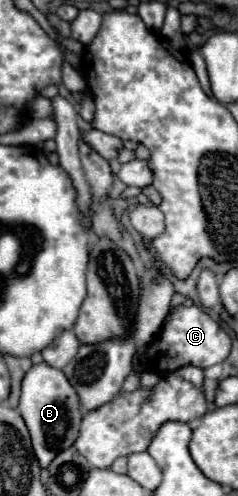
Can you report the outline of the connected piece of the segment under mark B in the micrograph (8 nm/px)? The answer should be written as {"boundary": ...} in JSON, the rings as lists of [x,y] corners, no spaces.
{"boundary":[[[45,362],[35,364],[25,374],[17,410],[21,412],[21,416],[29,428],[33,452],[35,452],[41,468],[47,468],[61,450],[69,448],[77,440],[81,418],[83,418],[79,398],[75,394],[73,386],[69,384],[69,380],[65,378],[65,374],[61,370],[47,366]]]}

